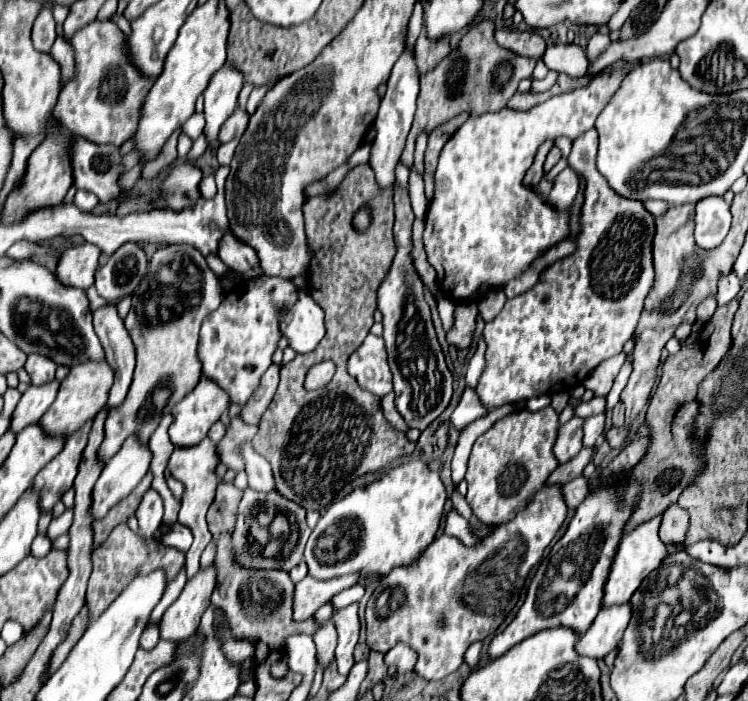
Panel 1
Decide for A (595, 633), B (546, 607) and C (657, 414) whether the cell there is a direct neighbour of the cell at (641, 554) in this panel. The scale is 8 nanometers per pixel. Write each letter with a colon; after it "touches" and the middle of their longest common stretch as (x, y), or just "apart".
A: touches (615, 605)
B: touches (609, 569)
C: touches (641, 524)

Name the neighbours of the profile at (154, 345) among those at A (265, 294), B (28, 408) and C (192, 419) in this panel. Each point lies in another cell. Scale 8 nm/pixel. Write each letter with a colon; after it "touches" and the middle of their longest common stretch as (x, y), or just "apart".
A: touches (199, 333)
B: apart
C: touches (185, 395)

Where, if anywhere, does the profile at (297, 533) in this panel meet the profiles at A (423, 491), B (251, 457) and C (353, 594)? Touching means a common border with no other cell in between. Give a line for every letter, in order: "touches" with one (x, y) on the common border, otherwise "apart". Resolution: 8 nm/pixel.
A: touches (305, 544)
B: touches (260, 490)
C: apart

